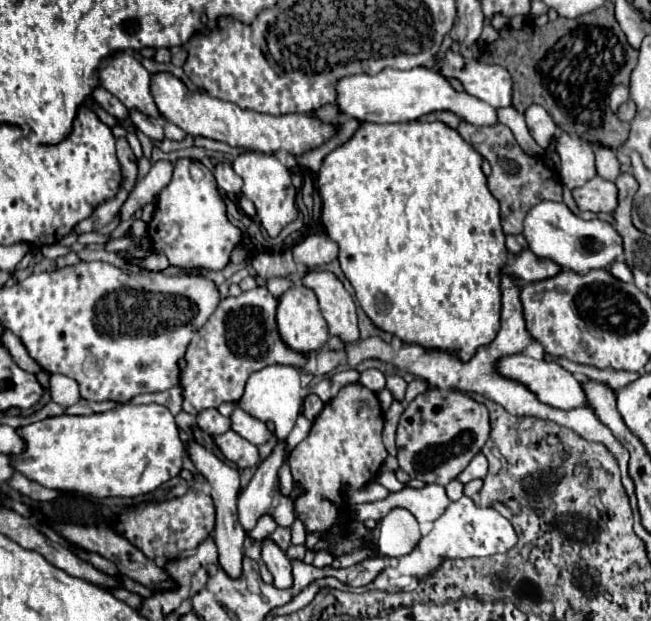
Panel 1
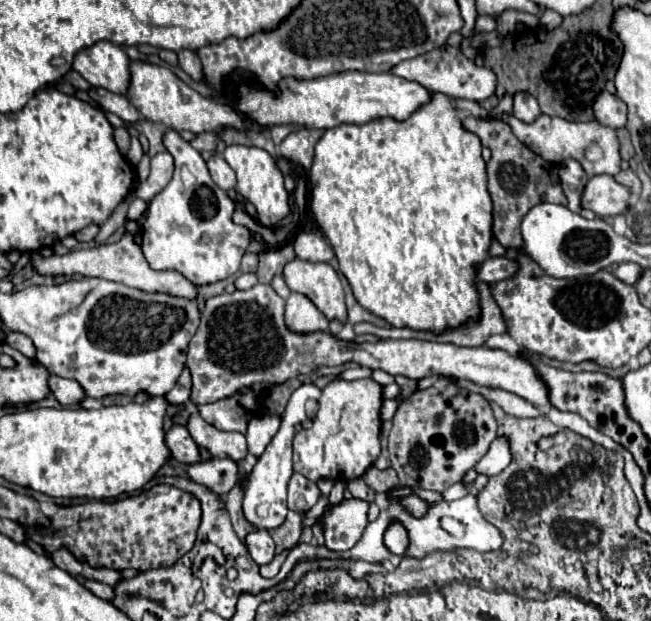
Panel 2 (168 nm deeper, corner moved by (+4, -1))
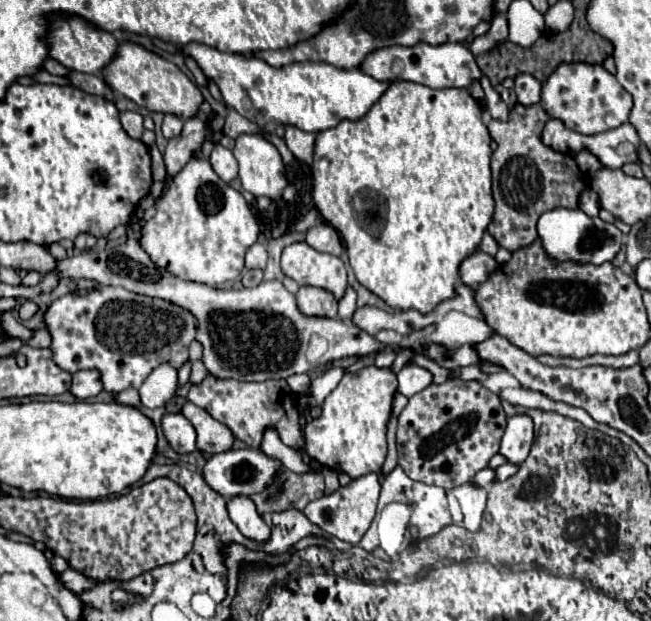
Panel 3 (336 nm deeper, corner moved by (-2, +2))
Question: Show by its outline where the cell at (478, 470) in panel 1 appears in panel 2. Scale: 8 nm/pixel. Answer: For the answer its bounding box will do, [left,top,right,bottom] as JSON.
[475,438,511,476]

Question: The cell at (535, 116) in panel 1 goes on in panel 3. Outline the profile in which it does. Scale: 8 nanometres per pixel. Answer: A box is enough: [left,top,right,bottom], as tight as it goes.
[513,73,541,105]

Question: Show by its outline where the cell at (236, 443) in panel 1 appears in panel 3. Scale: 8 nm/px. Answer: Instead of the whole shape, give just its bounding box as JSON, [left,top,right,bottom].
[181,401,233,453]

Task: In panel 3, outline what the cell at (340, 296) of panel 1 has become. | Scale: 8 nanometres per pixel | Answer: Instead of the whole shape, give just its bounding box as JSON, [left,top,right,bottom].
[281,241,347,299]

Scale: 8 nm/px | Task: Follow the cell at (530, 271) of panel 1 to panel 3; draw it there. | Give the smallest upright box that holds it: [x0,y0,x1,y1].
[459,251,497,287]

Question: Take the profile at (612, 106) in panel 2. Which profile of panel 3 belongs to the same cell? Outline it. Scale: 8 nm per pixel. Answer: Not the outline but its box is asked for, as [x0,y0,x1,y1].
[541,61,633,135]

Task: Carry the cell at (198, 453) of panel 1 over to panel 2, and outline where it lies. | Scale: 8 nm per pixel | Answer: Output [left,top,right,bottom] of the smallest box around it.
[165,426,203,464]

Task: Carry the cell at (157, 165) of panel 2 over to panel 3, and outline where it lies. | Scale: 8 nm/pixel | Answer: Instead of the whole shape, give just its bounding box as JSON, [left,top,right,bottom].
[163,117,207,177]

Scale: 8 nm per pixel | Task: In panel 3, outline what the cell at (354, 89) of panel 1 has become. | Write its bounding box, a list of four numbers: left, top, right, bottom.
[183,43,389,133]

